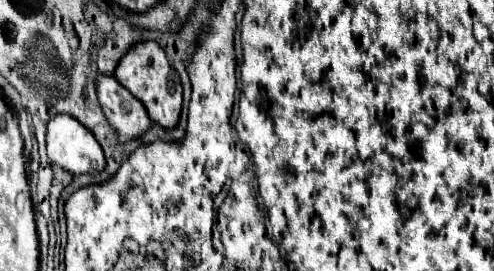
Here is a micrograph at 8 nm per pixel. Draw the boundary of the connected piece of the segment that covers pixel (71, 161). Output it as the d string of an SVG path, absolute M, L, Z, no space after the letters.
M54 115L48 123L46 149L52 163L72 175L100 173L106 167L100 143L70 115Z

